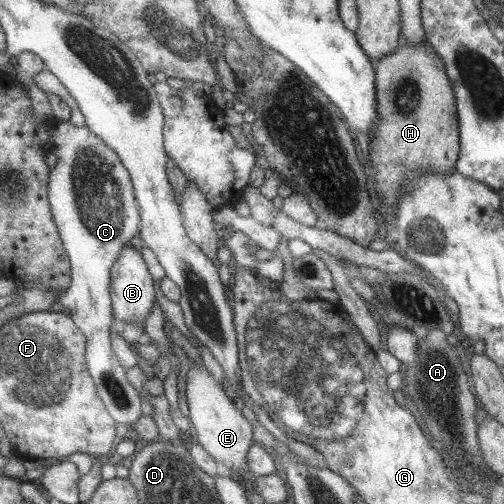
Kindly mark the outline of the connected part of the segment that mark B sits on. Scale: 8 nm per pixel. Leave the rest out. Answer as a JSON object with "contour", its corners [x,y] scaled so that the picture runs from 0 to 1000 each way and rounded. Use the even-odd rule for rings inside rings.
{"contour":[[[260,482],[248,492],[222,524],[218,587],[222,597],[222,627],[244,639],[284,639],[296,627],[298,611],[308,599],[304,552],[292,536],[288,518],[278,500],[268,498]]]}

